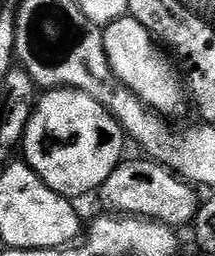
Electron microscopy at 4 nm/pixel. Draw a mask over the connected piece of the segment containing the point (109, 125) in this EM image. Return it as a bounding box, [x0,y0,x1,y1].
[24,89,128,199]

